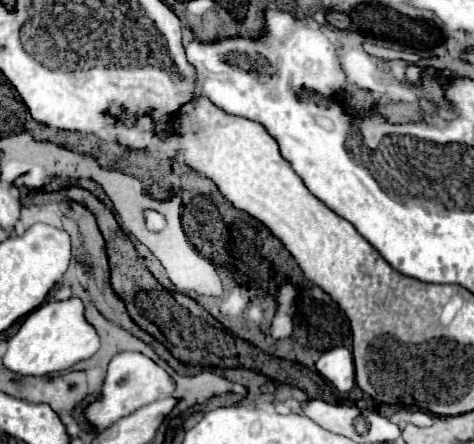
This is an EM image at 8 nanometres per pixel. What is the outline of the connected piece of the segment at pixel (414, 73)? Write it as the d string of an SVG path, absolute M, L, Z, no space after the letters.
M411 64L411 66L407 66L405 68L405 80L411 84L411 86L421 86L421 78L423 78L423 74L427 72L427 68L421 68L421 66L415 66L415 64Z

